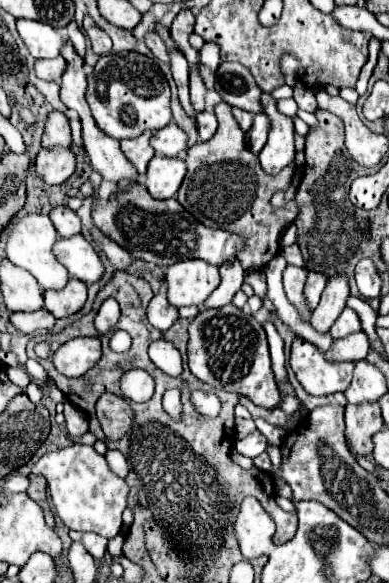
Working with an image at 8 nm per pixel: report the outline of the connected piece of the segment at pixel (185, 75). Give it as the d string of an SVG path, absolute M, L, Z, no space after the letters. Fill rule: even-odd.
M159 27L157 31L161 33L163 41L169 47L169 53L171 53L171 71L173 71L173 79L175 79L177 89L179 89L179 101L181 101L183 109L187 111L187 115L195 121L195 111L193 111L191 99L189 99L189 65L187 65L187 59L175 49L175 45L173 45L173 41L169 37L169 29Z

